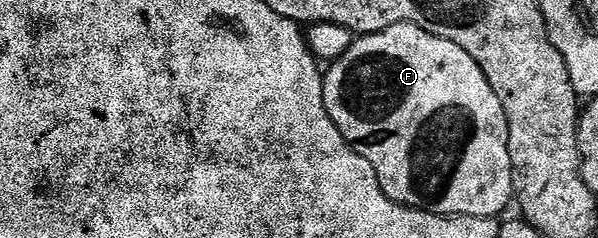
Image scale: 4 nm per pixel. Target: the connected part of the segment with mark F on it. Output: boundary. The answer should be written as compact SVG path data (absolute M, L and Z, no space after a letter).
M398 24L352 39L349 50L330 61L328 68L323 78L325 110L345 142L373 166L388 198L438 216L502 217L515 190L509 162L509 126L501 98L493 94L481 66L461 46L437 38L416 24Z

